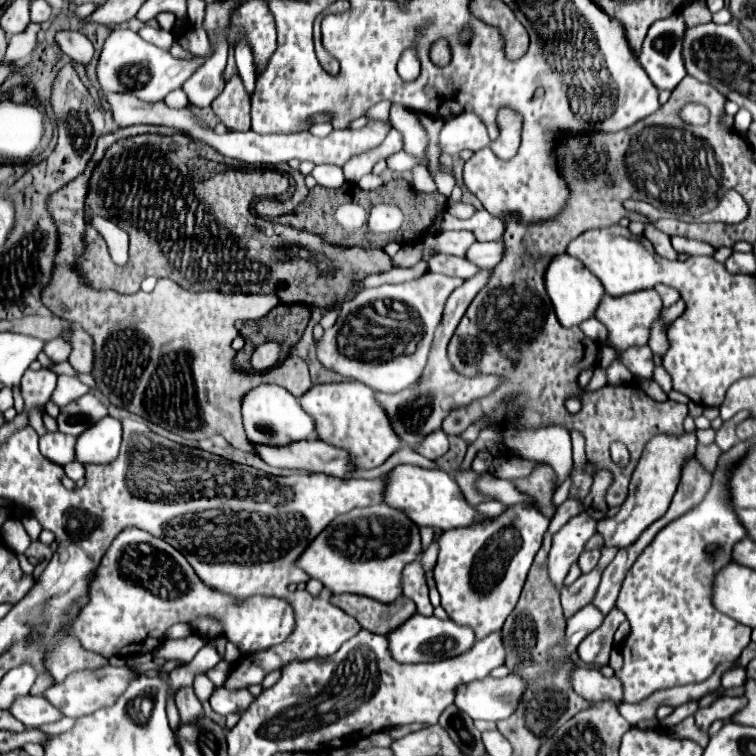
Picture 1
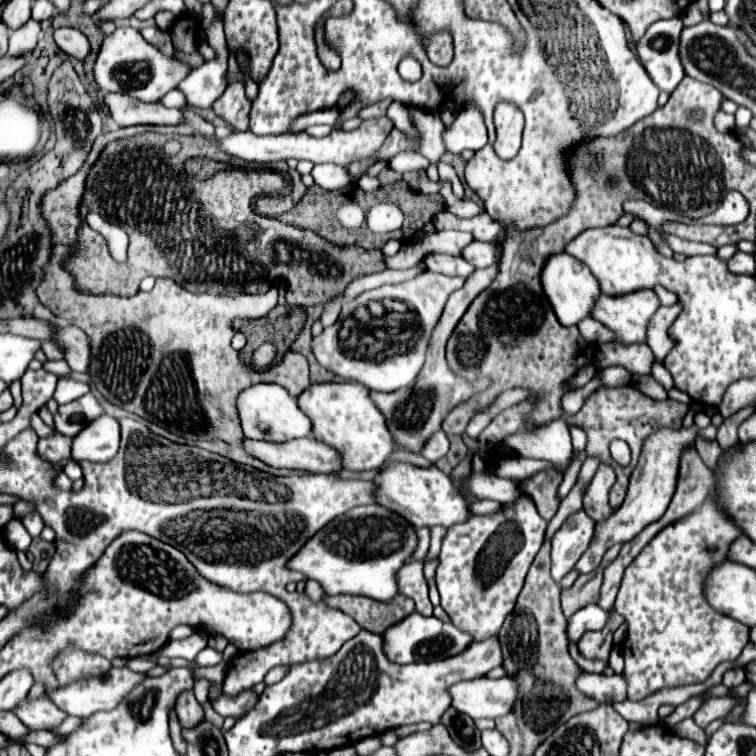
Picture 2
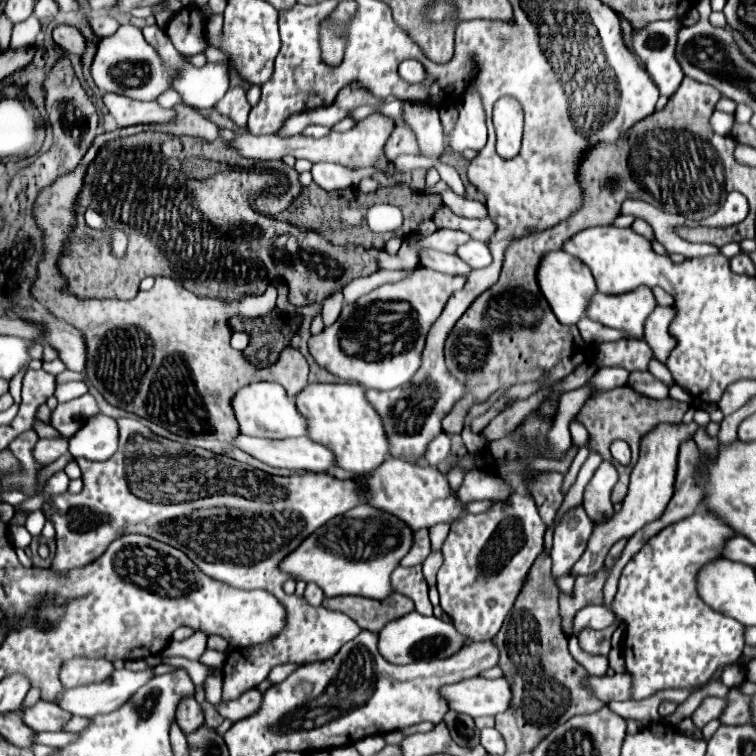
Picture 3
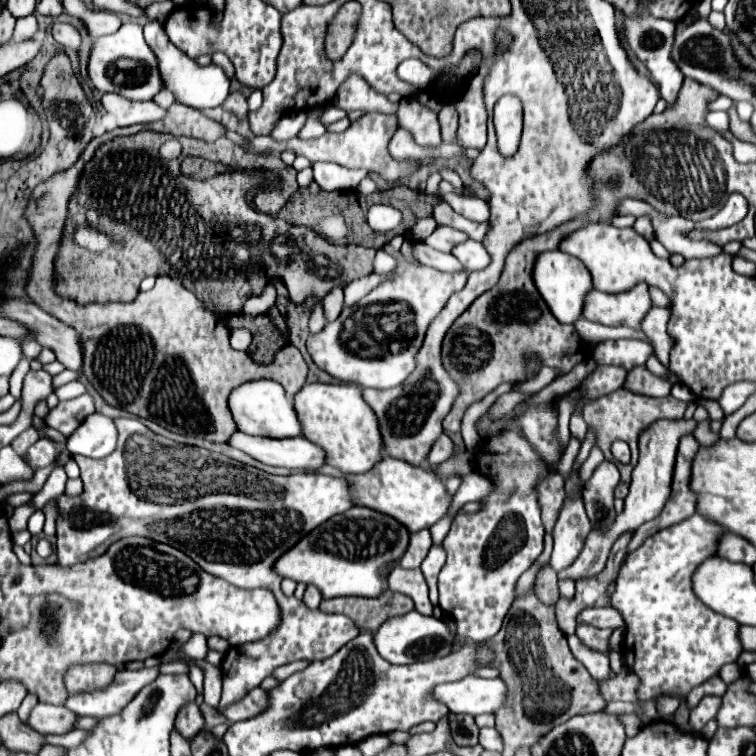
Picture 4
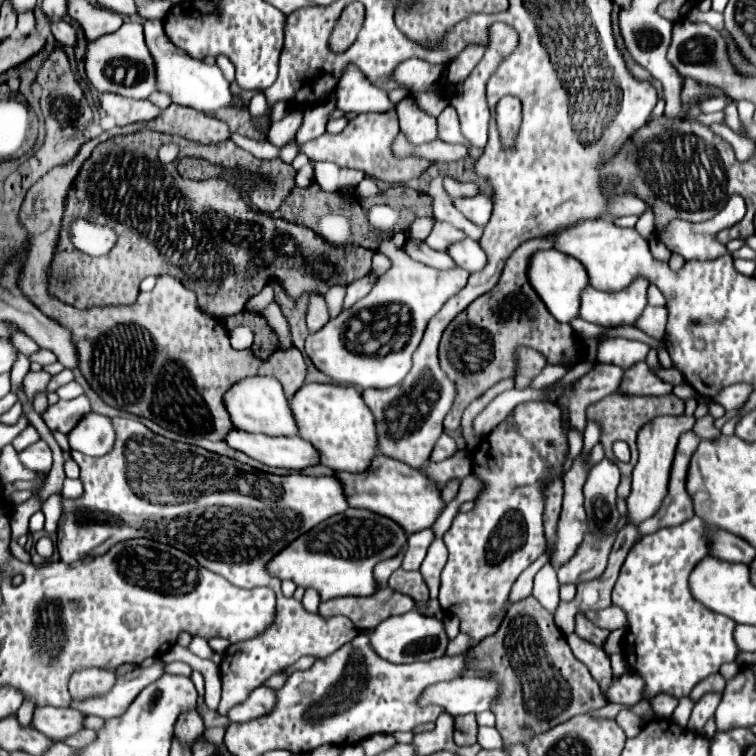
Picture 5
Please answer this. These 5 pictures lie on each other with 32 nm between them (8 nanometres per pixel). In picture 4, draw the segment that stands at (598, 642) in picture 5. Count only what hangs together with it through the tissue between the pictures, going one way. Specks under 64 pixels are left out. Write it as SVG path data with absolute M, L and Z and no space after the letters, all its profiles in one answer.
M586 624L576 628L576 636L580 638L580 642L582 642L586 648L596 650L596 652L602 652L602 654L608 654L610 634L612 634L610 628L598 630L598 628L592 628L592 626L586 626Z

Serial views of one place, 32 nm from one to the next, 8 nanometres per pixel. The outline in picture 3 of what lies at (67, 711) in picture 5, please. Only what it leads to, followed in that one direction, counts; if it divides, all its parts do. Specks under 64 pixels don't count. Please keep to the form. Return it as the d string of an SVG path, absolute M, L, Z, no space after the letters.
M38 700L34 706L28 706L24 710L18 710L18 716L34 732L42 732L42 730L60 732L62 726L70 718L68 712L64 712L58 704L48 702L48 700Z

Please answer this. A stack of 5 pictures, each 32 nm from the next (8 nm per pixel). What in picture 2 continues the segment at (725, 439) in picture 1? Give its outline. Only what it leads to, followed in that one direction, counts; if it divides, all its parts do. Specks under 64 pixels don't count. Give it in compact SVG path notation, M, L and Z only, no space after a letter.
M744 408L744 410L738 410L734 416L730 416L730 418L726 418L726 420L722 422L722 426L718 428L716 442L718 442L724 450L732 448L732 446L738 442L736 428L740 426L740 422L744 422L748 416L752 416L752 412L754 412L752 408Z

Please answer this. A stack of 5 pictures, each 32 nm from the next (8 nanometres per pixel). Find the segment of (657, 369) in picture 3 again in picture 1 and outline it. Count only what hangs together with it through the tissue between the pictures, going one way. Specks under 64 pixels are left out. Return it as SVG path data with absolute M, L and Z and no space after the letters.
M663 366L655 367L653 379L667 394L672 390L672 379Z

